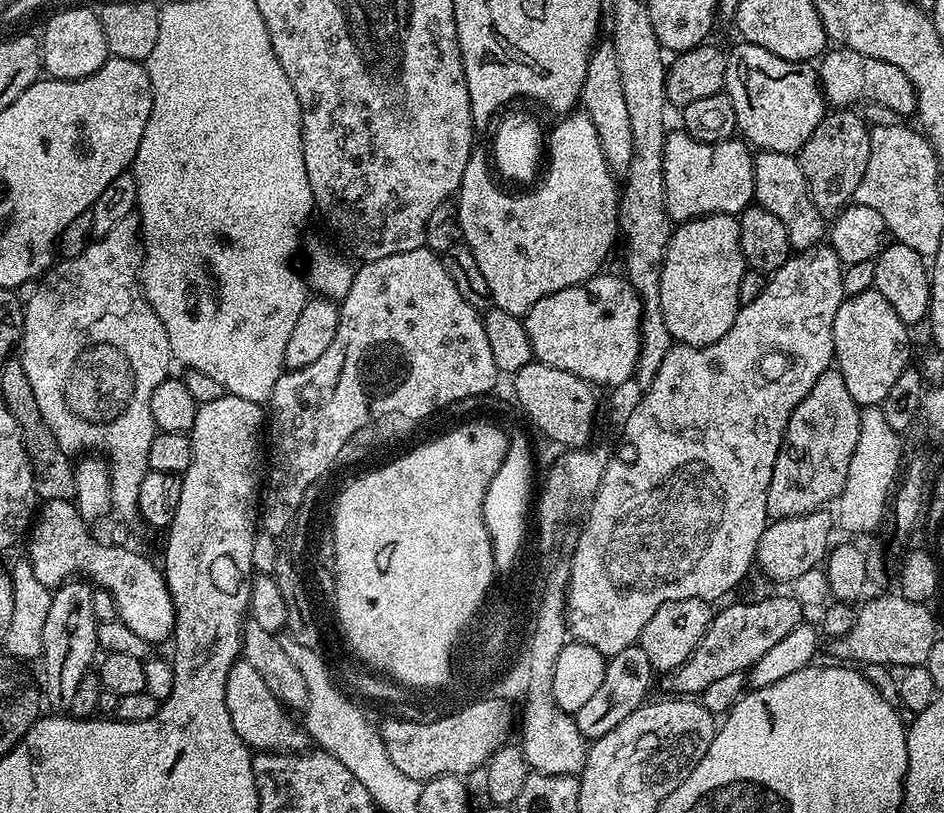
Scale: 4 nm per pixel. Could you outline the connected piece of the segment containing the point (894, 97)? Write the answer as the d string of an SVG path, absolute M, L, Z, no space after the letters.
M843 46L829 49L819 61L818 75L825 101L834 108L850 108L854 103L874 102L888 106L899 116L913 115L916 111L916 91L905 72L878 58L858 54Z

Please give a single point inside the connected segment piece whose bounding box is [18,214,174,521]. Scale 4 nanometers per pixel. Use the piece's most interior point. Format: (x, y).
(94, 350)

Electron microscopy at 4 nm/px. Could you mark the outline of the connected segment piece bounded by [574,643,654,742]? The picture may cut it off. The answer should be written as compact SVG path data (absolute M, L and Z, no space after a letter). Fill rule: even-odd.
M639 643L626 646L626 650L618 650L618 654L607 657L607 662L606 674L602 678L602 686L598 686L598 690L594 695L582 705L582 710L578 710L574 714L578 730L581 731L588 742L610 734L610 730L614 730L614 726L618 726L618 722L626 722L626 718L630 718L630 714L634 714L634 710L638 710L646 703L649 699L648 691L652 688L654 670L650 666L650 658L646 658L646 650L642 650Z

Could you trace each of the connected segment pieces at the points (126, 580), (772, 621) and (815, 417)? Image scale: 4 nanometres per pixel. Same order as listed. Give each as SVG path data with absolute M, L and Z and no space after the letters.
M52 499L45 501L31 525L26 556L34 576L49 588L57 588L80 575L93 585L106 589L115 600L117 617L151 646L168 641L176 629L173 596L165 582L163 571L144 555L96 540L88 530L73 501Z
M773 594L766 602L735 602L729 608L717 611L708 624L702 642L690 654L690 658L674 672L663 677L665 693L680 698L692 698L704 692L710 682L717 678L727 678L729 674L747 673L754 667L758 658L766 654L786 634L790 634L805 619L806 612L799 600L791 594Z
M839 370L823 372L818 382L810 386L810 394L806 394L806 398L798 402L794 414L790 414L790 422L784 431L784 441L780 443L778 458L774 462L774 474L770 478L766 494L766 510L772 520L804 516L828 506L824 504L831 505L839 501L846 486L846 474L850 474L850 458L854 458L854 446L858 446L861 411L861 405L850 398L850 390L846 390L846 382Z

